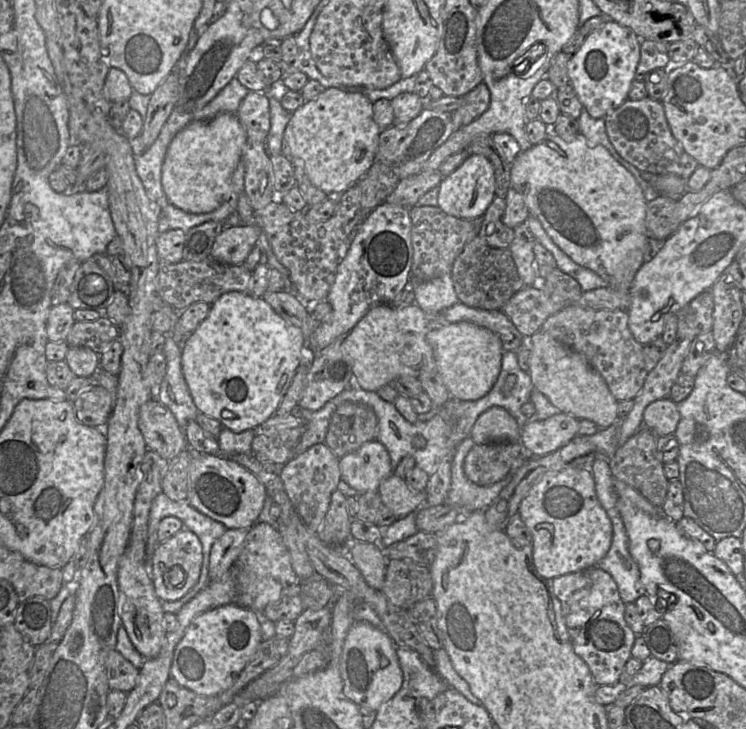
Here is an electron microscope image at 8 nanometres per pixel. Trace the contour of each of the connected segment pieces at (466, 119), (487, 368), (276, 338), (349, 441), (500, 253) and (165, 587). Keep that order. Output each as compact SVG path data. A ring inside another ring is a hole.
M482 82L462 97L462 105L452 113L455 131L470 124L487 111L490 105L490 91Z
M464 321L431 328L427 332L426 339L433 349L437 371L450 397L463 401L476 401L492 389L501 370L504 352L501 340L495 333Z
M230 291L221 295L211 305L208 316L191 333L186 341L182 349L182 371L196 407L206 415L219 420L222 425L228 427L233 432L241 433L249 429L254 429L275 414L296 374L296 370L301 362L302 348L304 345L304 336L301 329L281 317L263 297L255 297L249 293L240 291Z
M343 402L331 416L325 443L340 459L366 442L376 440L377 435L378 418L372 407Z
M479 235L465 244L451 275L459 302L483 310L501 310L524 287L510 250L493 248Z
M187 528L160 542L152 557L151 578L161 601L175 601L198 582L203 564L203 547L199 537Z

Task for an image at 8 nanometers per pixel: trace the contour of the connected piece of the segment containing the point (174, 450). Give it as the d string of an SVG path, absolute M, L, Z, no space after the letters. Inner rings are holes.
M149 399L140 407L138 426L147 448L169 461L188 448L185 432L174 414L157 399Z

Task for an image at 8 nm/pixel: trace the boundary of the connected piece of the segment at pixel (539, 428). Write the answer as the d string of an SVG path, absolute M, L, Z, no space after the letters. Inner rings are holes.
M559 413L543 421L527 422L521 429L521 444L531 457L543 457L575 439L579 428L579 419Z

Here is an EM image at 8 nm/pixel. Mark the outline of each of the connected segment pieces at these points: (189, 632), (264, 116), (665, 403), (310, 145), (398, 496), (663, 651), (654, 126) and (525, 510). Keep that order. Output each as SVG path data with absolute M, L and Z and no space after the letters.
M226 604L196 616L175 648L171 677L181 686L204 696L229 689L263 642L262 616L237 604Z
M249 91L238 108L237 117L250 142L265 143L270 130L269 94Z
M668 397L649 404L643 414L644 427L658 437L674 435L680 421L677 404Z
M325 88L315 99L306 101L291 113L284 131L284 153L290 158L302 159L308 178L314 186L329 197L337 197L357 184L375 162L382 130L373 118L373 103L362 93L339 88Z
M394 472L381 482L379 493L383 504L398 518L418 510L426 503L427 498L426 490L412 489L404 478L397 476Z
M662 619L646 627L643 634L651 654L669 664L678 662L679 648L669 626Z
M650 97L641 100L627 99L605 117L605 127L617 153L641 173L674 174L687 181L699 166L673 136L661 101Z
M570 467L546 473L522 500L519 515L531 534L534 566L547 581L597 566L612 544L612 522L597 498L595 480L589 469Z

